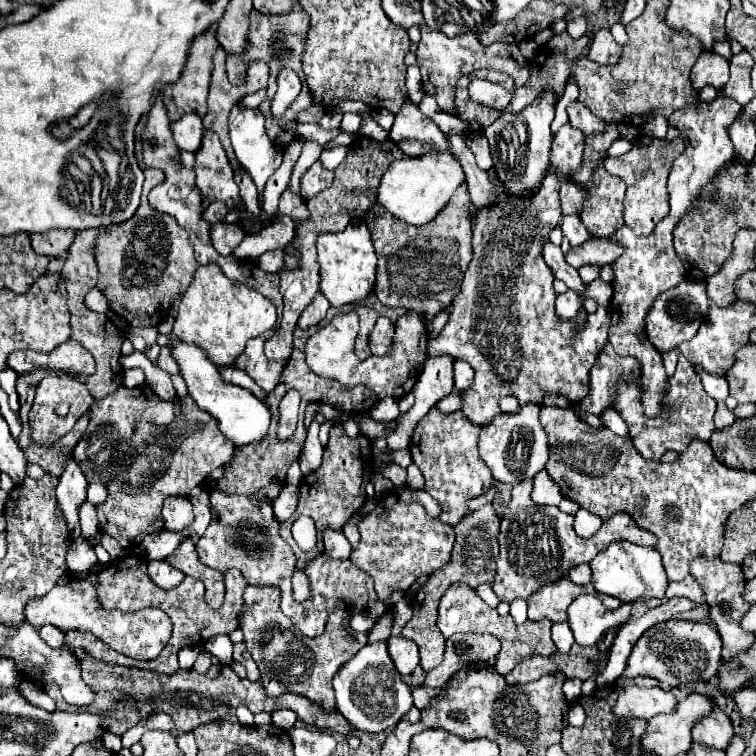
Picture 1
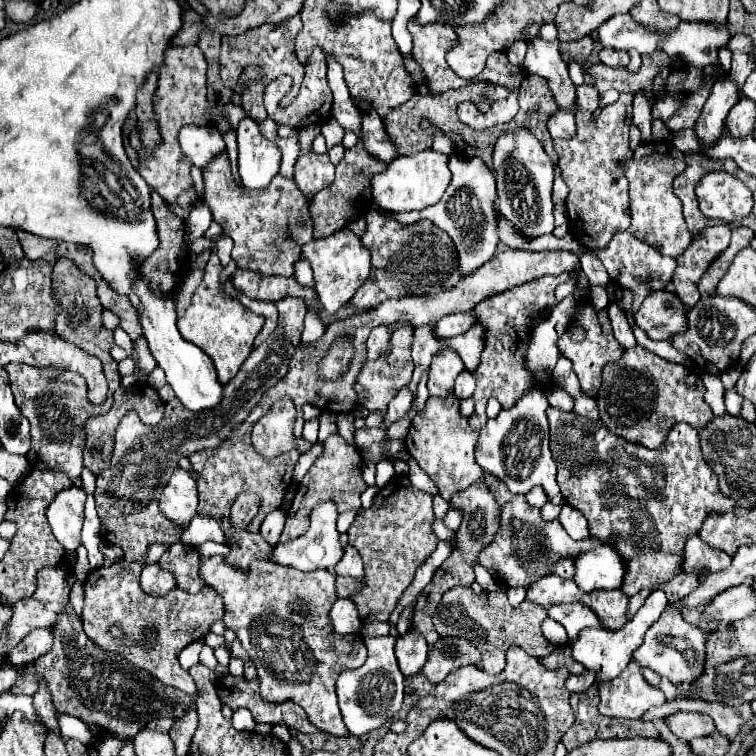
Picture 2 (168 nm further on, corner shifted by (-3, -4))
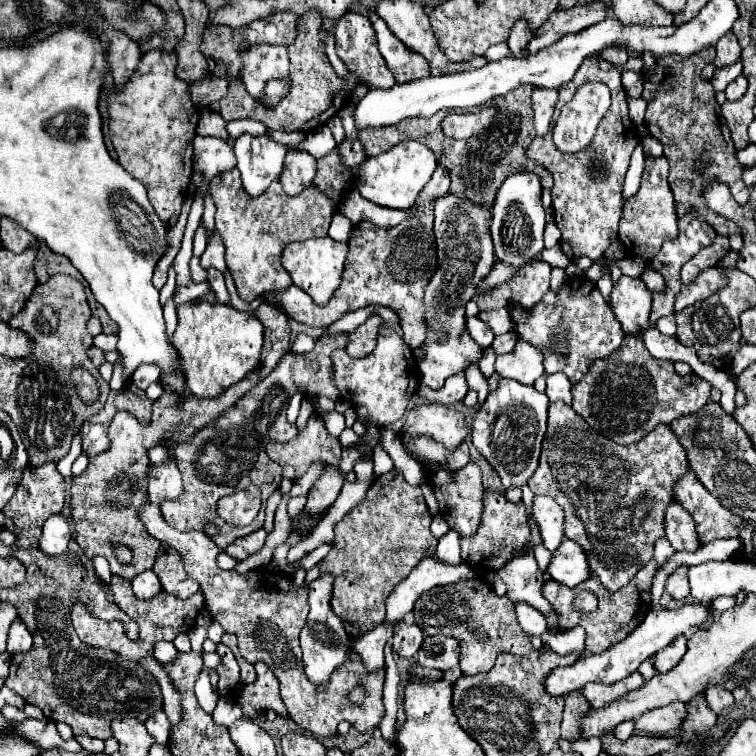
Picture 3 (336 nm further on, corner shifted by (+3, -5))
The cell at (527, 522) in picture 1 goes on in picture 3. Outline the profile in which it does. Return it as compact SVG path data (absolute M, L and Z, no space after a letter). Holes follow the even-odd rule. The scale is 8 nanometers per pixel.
M490 490L484 492L482 502L484 502L484 510L482 510L482 520L480 520L478 532L470 538L460 538L460 550L462 550L462 558L468 564L484 568L484 570L494 570L494 568L498 570L512 560L512 550L522 546L530 538L526 506L524 506L524 502L518 502L518 504L508 502L504 498L504 494L498 494L498 492L492 494Z

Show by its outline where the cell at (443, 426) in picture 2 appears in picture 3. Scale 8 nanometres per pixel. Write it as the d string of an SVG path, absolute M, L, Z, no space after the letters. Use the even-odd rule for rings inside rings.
M436 402L420 404L404 418L402 436L408 438L412 434L430 434L448 450L456 450L466 438L466 420L456 408L446 408L444 404Z

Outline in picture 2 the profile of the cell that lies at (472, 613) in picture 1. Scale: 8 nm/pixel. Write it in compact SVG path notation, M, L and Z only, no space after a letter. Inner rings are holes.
M452 587L442 595L436 613L432 615L434 627L440 637L464 637L470 639L480 653L484 653L482 669L498 675L506 665L506 651L510 645L522 647L532 657L544 657L552 653L554 645L542 635L542 623L548 617L546 609L524 601L520 607L512 607L502 593L480 593L476 595L468 587Z

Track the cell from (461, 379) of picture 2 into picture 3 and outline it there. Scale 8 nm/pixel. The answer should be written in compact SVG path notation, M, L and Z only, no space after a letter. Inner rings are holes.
M454 374L454 376L450 376L440 390L430 390L430 388L426 388L426 386L422 386L422 388L418 390L418 394L420 394L422 398L432 400L432 402L438 402L438 404L446 404L446 406L464 400L466 392L468 392L468 384L466 384L464 374Z

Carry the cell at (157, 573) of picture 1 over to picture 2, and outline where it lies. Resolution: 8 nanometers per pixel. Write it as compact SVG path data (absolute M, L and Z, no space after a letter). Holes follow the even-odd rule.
M146 565L142 569L140 585L148 595L164 595L176 587L176 579L170 571L164 571L160 565Z

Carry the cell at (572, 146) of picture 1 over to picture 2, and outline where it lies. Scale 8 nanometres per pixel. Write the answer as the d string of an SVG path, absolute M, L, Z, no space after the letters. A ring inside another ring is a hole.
M560 109L556 115L552 115L552 119L548 121L548 131L554 139L570 139L576 135L576 123L574 123L574 115L572 113L564 113L564 109Z

